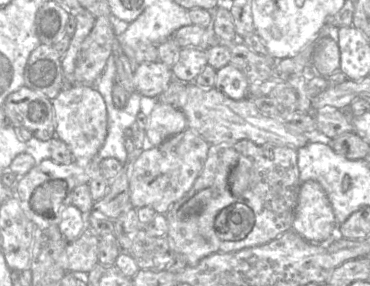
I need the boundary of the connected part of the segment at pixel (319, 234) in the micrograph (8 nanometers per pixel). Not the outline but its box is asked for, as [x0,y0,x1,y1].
[292,181,336,243]

